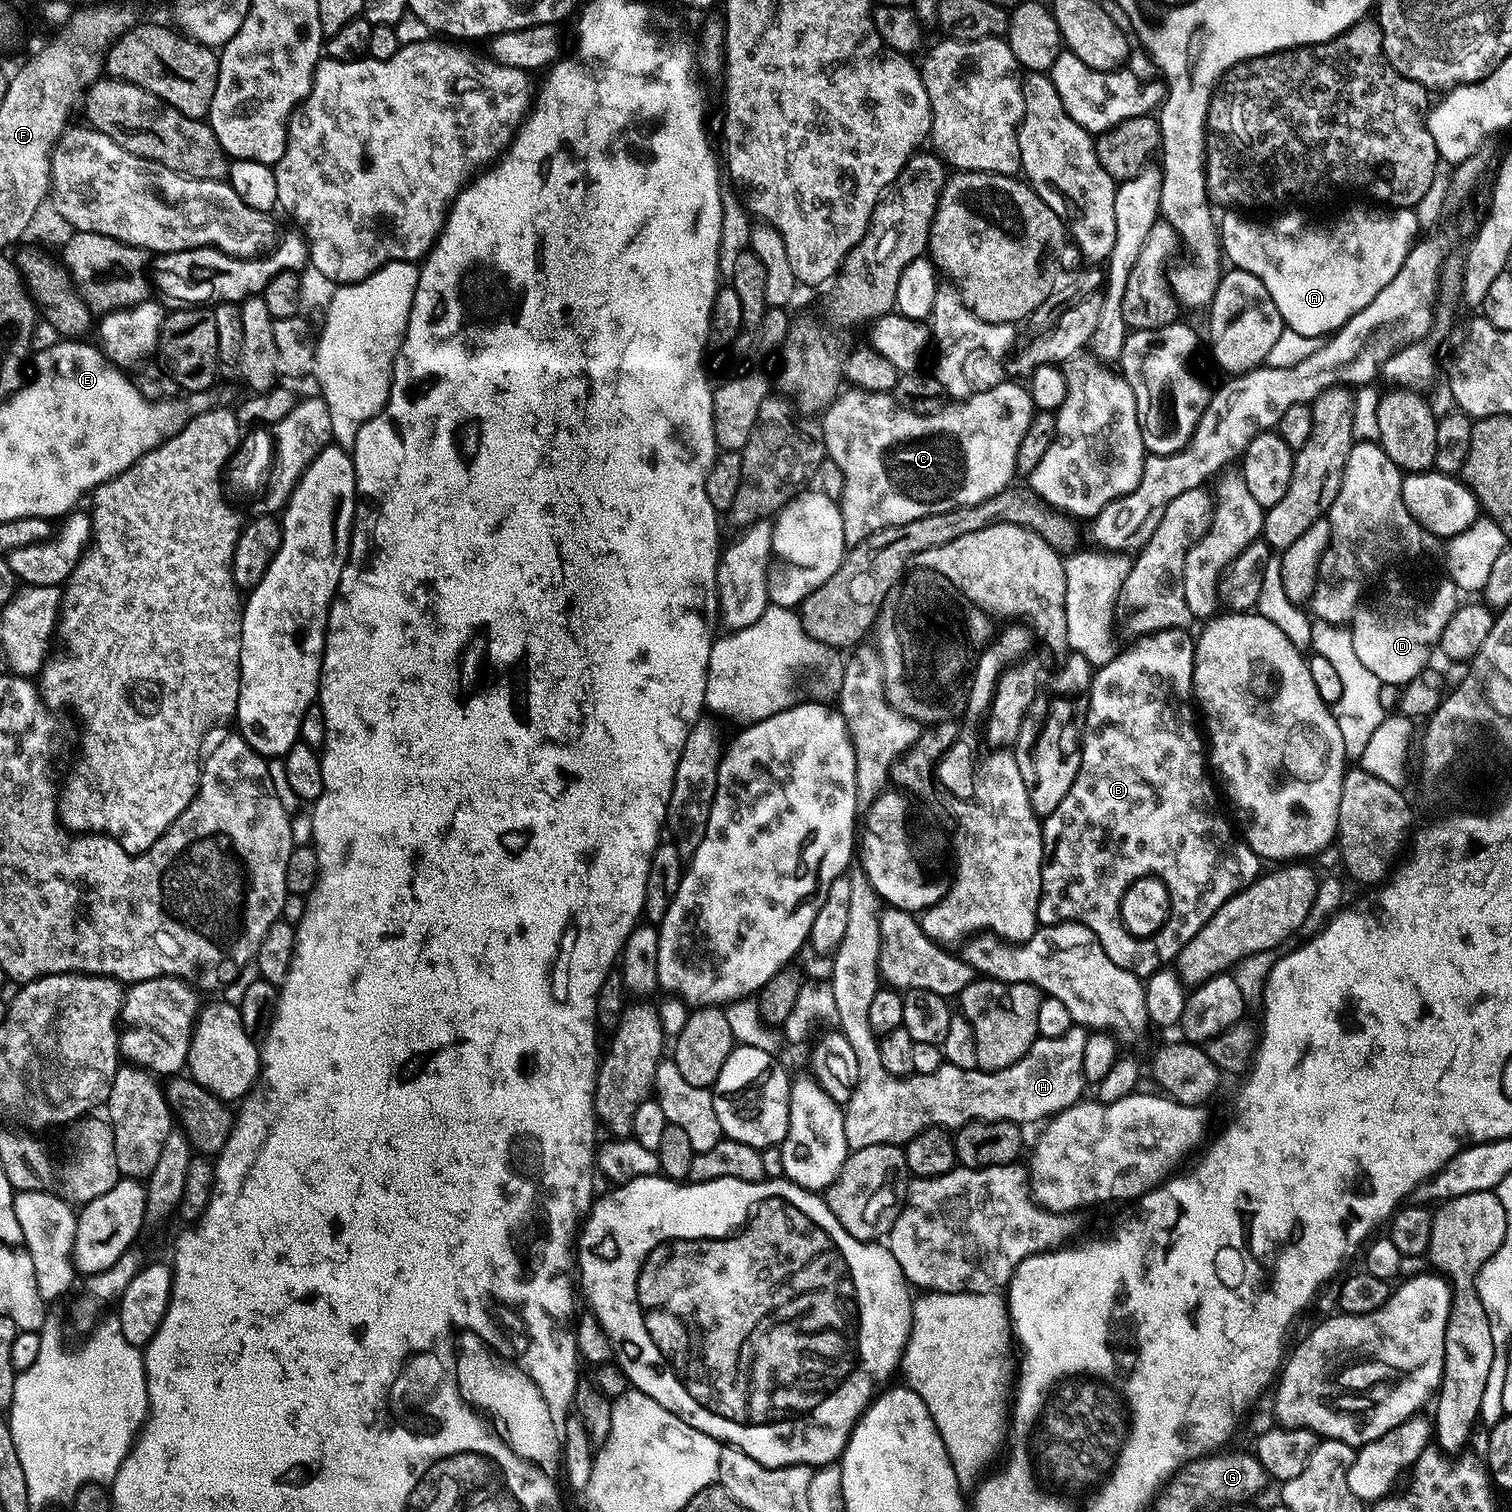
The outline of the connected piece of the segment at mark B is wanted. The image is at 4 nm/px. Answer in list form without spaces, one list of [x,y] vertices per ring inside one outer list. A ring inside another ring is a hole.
[[[1167,628],[1162,632],[1152,633],[1149,636],[1137,639],[1136,644],[1126,652],[1117,651],[1113,660],[1108,665],[1102,665],[1095,669],[1092,678],[1092,693],[1088,699],[1088,713],[1084,723],[1084,739],[1082,740],[1082,758],[1078,766],[1078,774],[1074,778],[1074,786],[1070,786],[1070,794],[1058,802],[1058,810],[1043,817],[1044,829],[1044,865],[1042,866],[1042,892],[1038,902],[1037,921],[1041,925],[1046,924],[1085,924],[1087,928],[1102,942],[1106,954],[1110,954],[1110,962],[1122,966],[1122,970],[1130,970],[1135,976],[1147,978],[1155,974],[1160,968],[1171,965],[1176,955],[1184,949],[1186,942],[1214,918],[1214,914],[1234,894],[1248,884],[1253,884],[1256,877],[1261,875],[1262,861],[1254,854],[1252,847],[1239,835],[1232,833],[1224,812],[1220,809],[1220,800],[1212,789],[1213,777],[1210,775],[1209,765],[1206,763],[1206,744],[1196,733],[1192,725],[1192,716],[1188,712],[1179,712],[1176,708],[1184,708],[1194,700],[1192,691],[1192,671],[1194,670],[1194,654],[1196,653],[1196,641],[1193,633],[1188,628]],[[1144,876],[1153,876],[1161,880],[1168,888],[1171,908],[1164,925],[1156,933],[1147,938],[1141,938],[1128,932],[1120,917],[1120,904],[1129,886]]]

